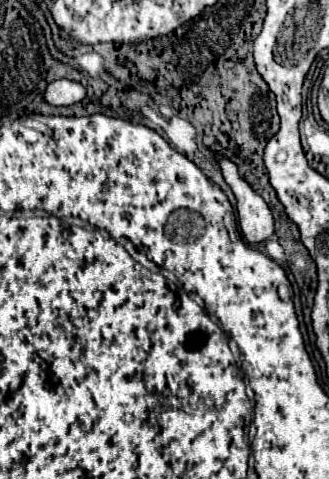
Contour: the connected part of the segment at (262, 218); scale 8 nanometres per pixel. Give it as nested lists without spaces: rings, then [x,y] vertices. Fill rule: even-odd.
[[[219,158],[219,168],[223,172],[225,182],[231,186],[235,198],[237,198],[237,212],[239,212],[239,226],[243,232],[243,238],[249,244],[261,244],[267,242],[273,236],[273,216],[269,206],[261,196],[253,192],[253,188],[239,178],[237,166],[227,160]]]

